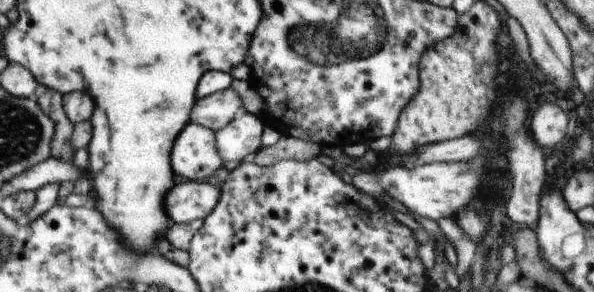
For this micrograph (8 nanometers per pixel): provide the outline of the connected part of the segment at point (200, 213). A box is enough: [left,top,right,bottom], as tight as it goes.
[164,181,220,223]

